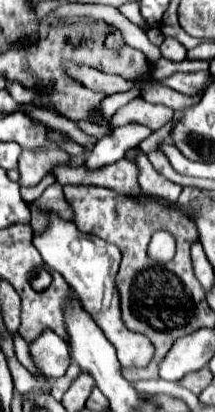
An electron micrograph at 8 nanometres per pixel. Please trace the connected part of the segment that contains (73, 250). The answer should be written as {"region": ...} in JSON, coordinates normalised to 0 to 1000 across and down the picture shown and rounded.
{"region":[[[256,517],[228,522],[219,551],[191,566],[153,570],[153,595],[191,614],[200,633],[237,653],[274,658],[293,667],[293,677],[330,692],[358,726],[377,731],[377,745],[433,769],[433,779],[470,794],[488,818],[544,847],[553,881],[572,891],[674,891],[712,867],[702,828],[674,813],[581,799],[581,789],[563,779],[553,711],[535,697],[535,667],[553,653],[563,609],[535,595],[488,590],[479,580],[451,580],[442,570],[367,561],[330,536],[293,536]]]}

